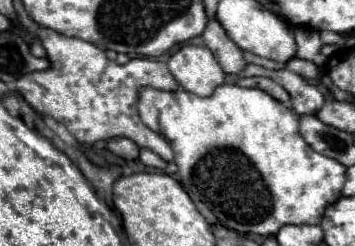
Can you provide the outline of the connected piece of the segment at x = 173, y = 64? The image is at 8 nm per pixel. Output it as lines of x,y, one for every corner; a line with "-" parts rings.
181,46
169,58
169,72
183,90
197,96
211,96
225,82
225,72
205,46

